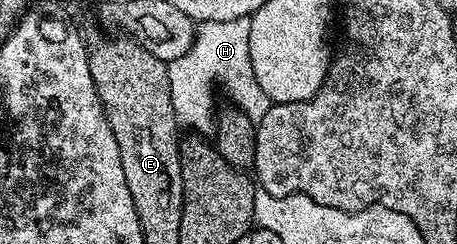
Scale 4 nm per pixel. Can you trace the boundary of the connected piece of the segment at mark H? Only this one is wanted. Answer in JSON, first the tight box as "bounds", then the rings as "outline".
{"bounds":[168,17,271,134],"outline":[[[250,17],[235,18],[228,22],[207,22],[196,27],[194,42],[185,54],[168,63],[169,88],[172,94],[173,110],[176,111],[178,123],[185,129],[195,134],[207,134],[216,127],[217,111],[215,112],[215,84],[221,82],[221,88],[227,92],[234,107],[250,118],[258,122],[265,118],[265,114],[271,108],[271,100],[261,89],[253,73],[252,59],[249,55],[249,33],[252,26]]]}

